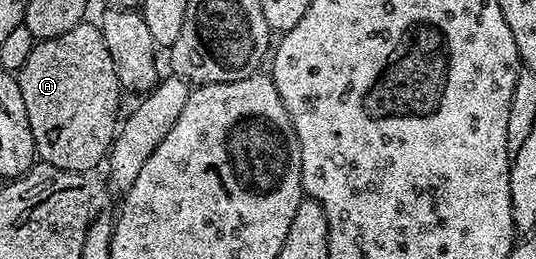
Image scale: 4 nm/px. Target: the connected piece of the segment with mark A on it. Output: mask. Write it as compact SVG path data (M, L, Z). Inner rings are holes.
M90 24L77 25L56 39L37 42L32 55L28 55L28 63L24 63L17 74L20 95L24 95L24 107L28 111L28 127L32 127L35 154L45 164L77 173L90 173L107 160L110 144L120 124L118 104L124 96L118 83L118 68L114 66L108 43L104 43L101 28Z

